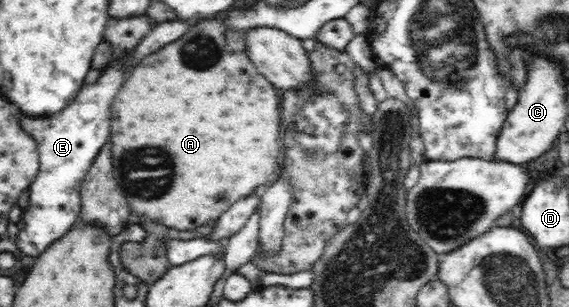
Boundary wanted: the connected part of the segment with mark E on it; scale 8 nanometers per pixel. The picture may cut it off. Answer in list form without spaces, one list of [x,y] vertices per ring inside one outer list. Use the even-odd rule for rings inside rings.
[[[148,16],[111,19],[106,24],[103,39],[112,43],[112,58],[110,62],[101,71],[101,75],[94,84],[84,85],[78,96],[64,109],[56,114],[48,117],[26,117],[25,114],[19,112],[18,119],[26,131],[34,136],[37,142],[39,154],[39,171],[36,180],[29,186],[30,201],[29,206],[21,214],[21,220],[17,226],[19,232],[18,246],[22,249],[22,253],[30,254],[30,256],[38,256],[42,254],[42,250],[46,250],[48,244],[53,243],[60,238],[62,234],[69,231],[71,226],[81,214],[81,184],[86,178],[87,170],[94,162],[95,156],[98,154],[99,148],[111,138],[111,102],[115,94],[122,88],[123,82],[130,74],[130,70],[123,70],[119,60],[123,59],[143,38],[146,33],[152,28],[152,24],[147,19]]]

